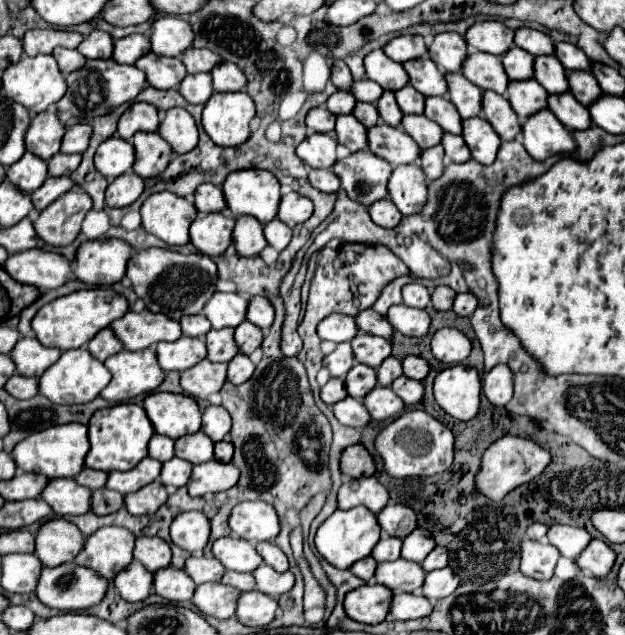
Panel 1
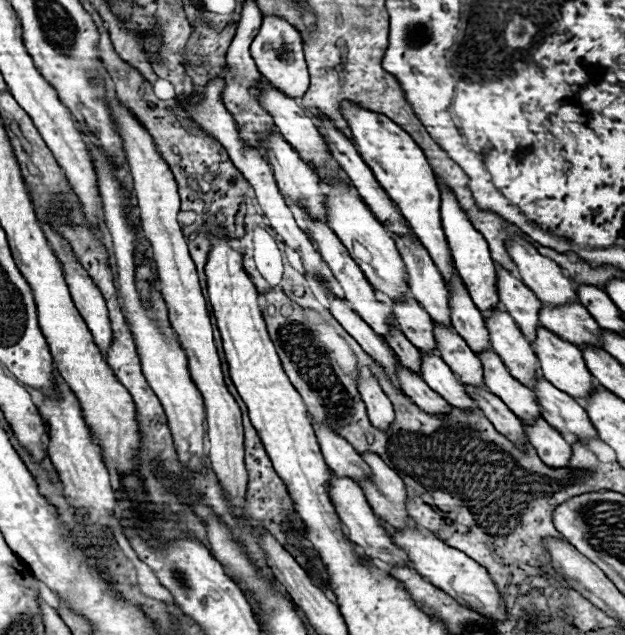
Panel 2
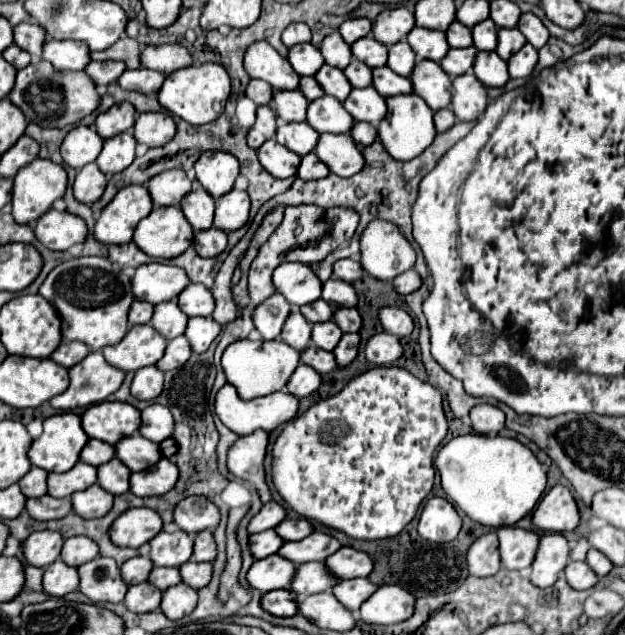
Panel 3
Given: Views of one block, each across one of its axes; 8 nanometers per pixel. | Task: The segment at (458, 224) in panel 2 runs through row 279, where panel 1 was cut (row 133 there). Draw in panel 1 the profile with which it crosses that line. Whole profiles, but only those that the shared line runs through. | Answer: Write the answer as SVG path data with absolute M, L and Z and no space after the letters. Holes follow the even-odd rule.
M474 116L474 118L466 118L462 120L462 138L466 140L472 158L480 164L492 164L500 146L500 138L494 132L494 128L490 128L490 124L486 124L484 118Z

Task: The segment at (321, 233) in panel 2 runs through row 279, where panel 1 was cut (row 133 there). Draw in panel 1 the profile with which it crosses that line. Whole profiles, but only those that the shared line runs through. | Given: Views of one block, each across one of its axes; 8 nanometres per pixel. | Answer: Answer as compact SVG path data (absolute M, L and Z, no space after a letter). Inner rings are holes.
M352 114L336 116L336 138L350 152L358 152L366 148L366 130Z

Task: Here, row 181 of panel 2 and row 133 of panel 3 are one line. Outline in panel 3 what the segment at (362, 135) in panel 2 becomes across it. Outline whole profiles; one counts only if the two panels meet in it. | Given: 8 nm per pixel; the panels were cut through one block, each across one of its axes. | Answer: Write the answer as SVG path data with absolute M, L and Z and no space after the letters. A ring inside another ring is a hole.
M414 92L390 96L386 98L386 104L388 104L388 114L378 124L378 140L394 160L412 160L420 156L420 152L426 150L436 136L436 128L432 122L434 112L426 108L426 102Z

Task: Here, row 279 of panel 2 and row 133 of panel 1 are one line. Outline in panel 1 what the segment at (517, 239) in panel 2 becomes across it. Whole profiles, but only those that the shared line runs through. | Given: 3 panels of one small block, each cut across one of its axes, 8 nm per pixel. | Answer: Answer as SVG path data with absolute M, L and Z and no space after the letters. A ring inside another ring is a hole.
M540 110L522 124L522 144L534 160L544 160L558 152L572 152L576 148L570 132L558 122L550 110Z

